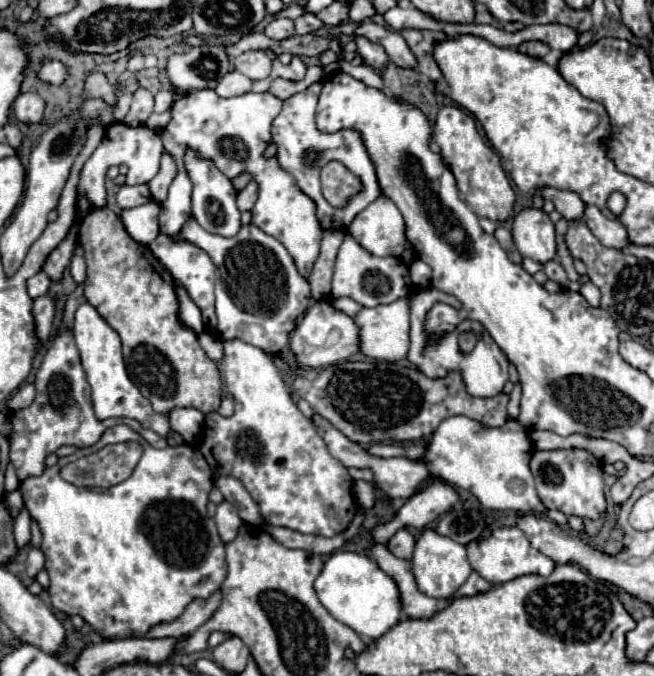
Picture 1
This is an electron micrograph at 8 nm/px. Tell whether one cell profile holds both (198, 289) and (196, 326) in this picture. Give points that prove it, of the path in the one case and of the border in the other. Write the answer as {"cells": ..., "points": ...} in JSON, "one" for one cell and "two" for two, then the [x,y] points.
{"cells":"two","points":[[175,281],[181,282],[184,285],[190,298],[200,308],[205,331]]}

